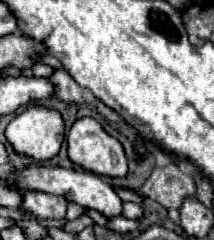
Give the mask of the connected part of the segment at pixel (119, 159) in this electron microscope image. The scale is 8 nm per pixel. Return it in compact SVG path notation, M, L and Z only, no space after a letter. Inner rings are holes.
M80 118L68 132L70 160L100 176L126 176L128 164L122 144L94 118Z

